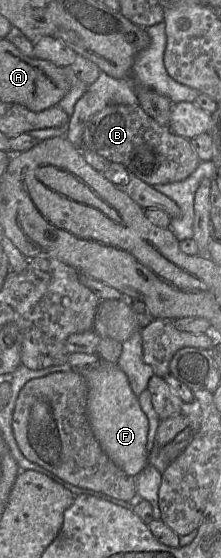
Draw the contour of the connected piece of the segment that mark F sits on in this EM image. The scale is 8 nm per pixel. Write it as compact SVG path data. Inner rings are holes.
M101 359L97 367L81 375L88 386L87 414L97 441L116 466L129 476L137 476L148 464L148 419L131 389L127 375L117 363Z

